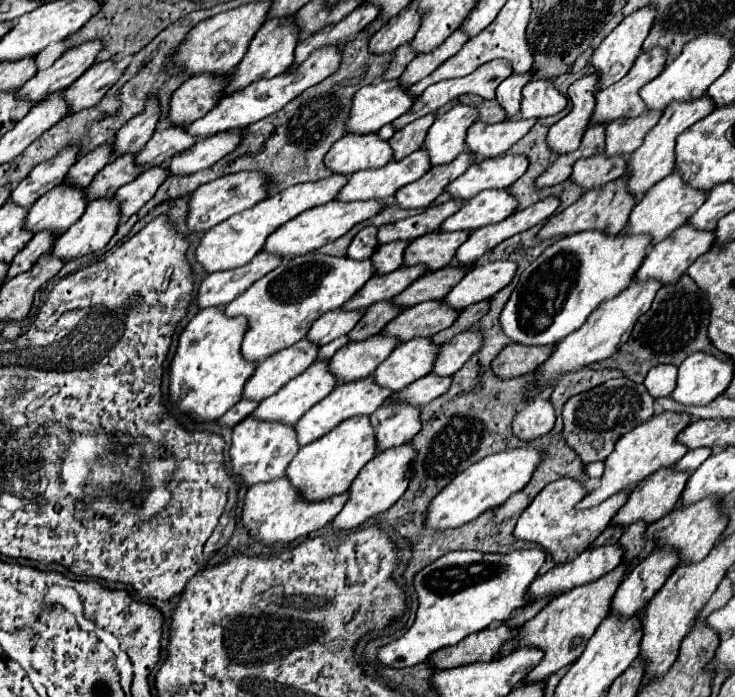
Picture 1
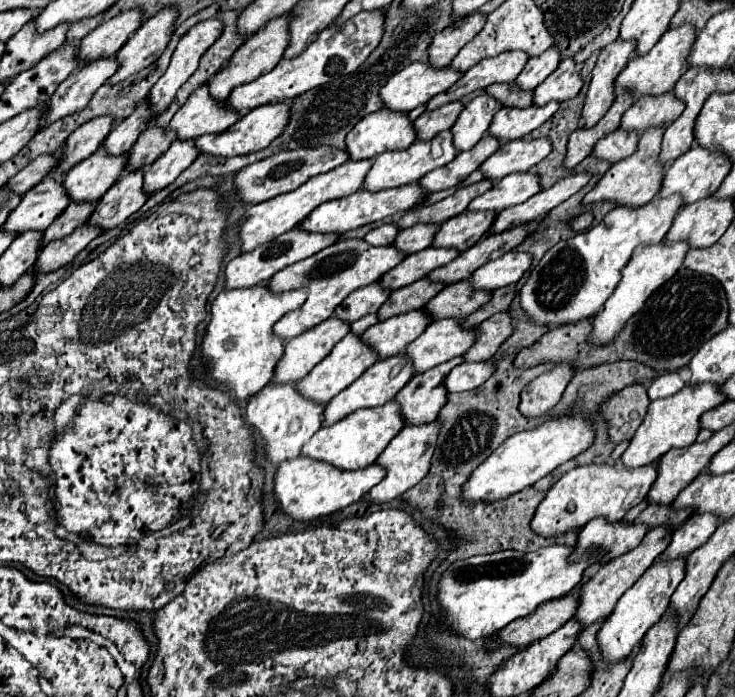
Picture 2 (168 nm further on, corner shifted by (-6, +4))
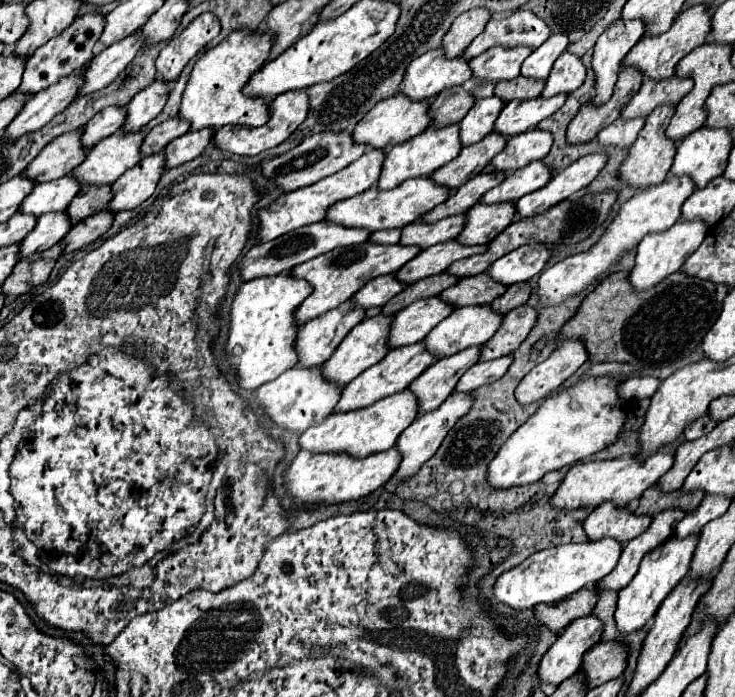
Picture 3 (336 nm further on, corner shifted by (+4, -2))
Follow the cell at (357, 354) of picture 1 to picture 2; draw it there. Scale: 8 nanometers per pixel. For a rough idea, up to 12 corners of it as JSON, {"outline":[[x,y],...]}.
{"outline":[[424,308],[392,316],[362,334],[390,358],[416,340],[430,322]]}

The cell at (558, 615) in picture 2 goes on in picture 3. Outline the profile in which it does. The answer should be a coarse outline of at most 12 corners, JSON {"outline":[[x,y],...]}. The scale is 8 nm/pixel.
{"outline":[[596,590],[538,604],[534,618],[560,634],[568,622],[588,616]]}

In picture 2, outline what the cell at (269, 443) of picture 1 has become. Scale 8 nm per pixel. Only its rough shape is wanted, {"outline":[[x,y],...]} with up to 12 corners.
{"outline":[[296,382],[268,384],[246,420],[280,464],[322,428],[326,404]]}

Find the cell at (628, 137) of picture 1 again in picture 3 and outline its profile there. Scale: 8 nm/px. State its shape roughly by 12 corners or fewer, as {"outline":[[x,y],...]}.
{"outline":[[690,78],[644,80],[622,108],[622,120],[648,118],[660,104],[678,104]]}

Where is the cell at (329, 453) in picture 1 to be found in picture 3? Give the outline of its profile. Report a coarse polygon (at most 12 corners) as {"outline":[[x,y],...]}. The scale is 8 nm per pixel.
{"outline":[[410,390],[338,412],[300,436],[308,452],[390,450],[418,414]]}

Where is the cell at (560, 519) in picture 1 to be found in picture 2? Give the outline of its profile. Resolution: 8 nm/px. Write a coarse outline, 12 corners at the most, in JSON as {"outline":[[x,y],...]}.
{"outline":[[658,464],[568,470],[540,502],[532,530],[622,520],[656,480]]}

